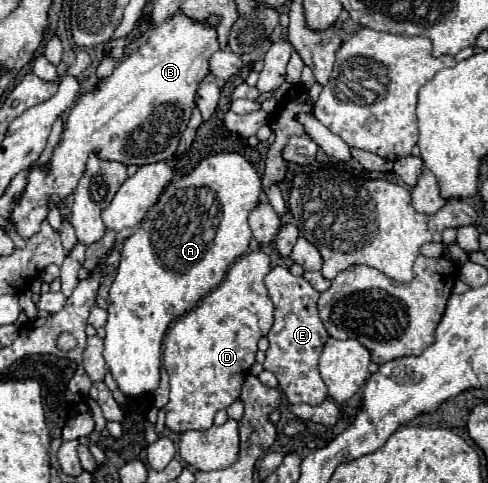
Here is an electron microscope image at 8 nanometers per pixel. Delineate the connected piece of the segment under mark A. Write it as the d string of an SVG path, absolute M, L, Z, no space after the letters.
M216 153L216 155L210 155L206 159L200 161L200 165L190 173L190 175L184 175L180 181L176 183L170 183L162 195L158 197L156 205L146 213L144 221L134 229L134 233L124 241L120 253L122 253L122 261L120 261L120 267L118 267L118 273L114 277L114 283L110 285L110 293L108 293L107 312L108 318L106 321L106 337L104 337L104 359L106 359L106 365L114 377L114 381L118 383L118 389L126 395L126 397L138 397L138 395L144 395L144 393L152 393L156 391L158 383L160 383L160 357L162 357L162 339L164 339L164 333L168 329L168 325L178 319L180 315L184 315L186 311L190 311L204 295L208 295L222 279L224 275L228 273L228 267L248 251L248 243L252 239L252 231L248 227L248 215L250 211L258 205L260 201L260 193L262 193L262 183L260 183L260 177L256 173L256 169L238 153Z

